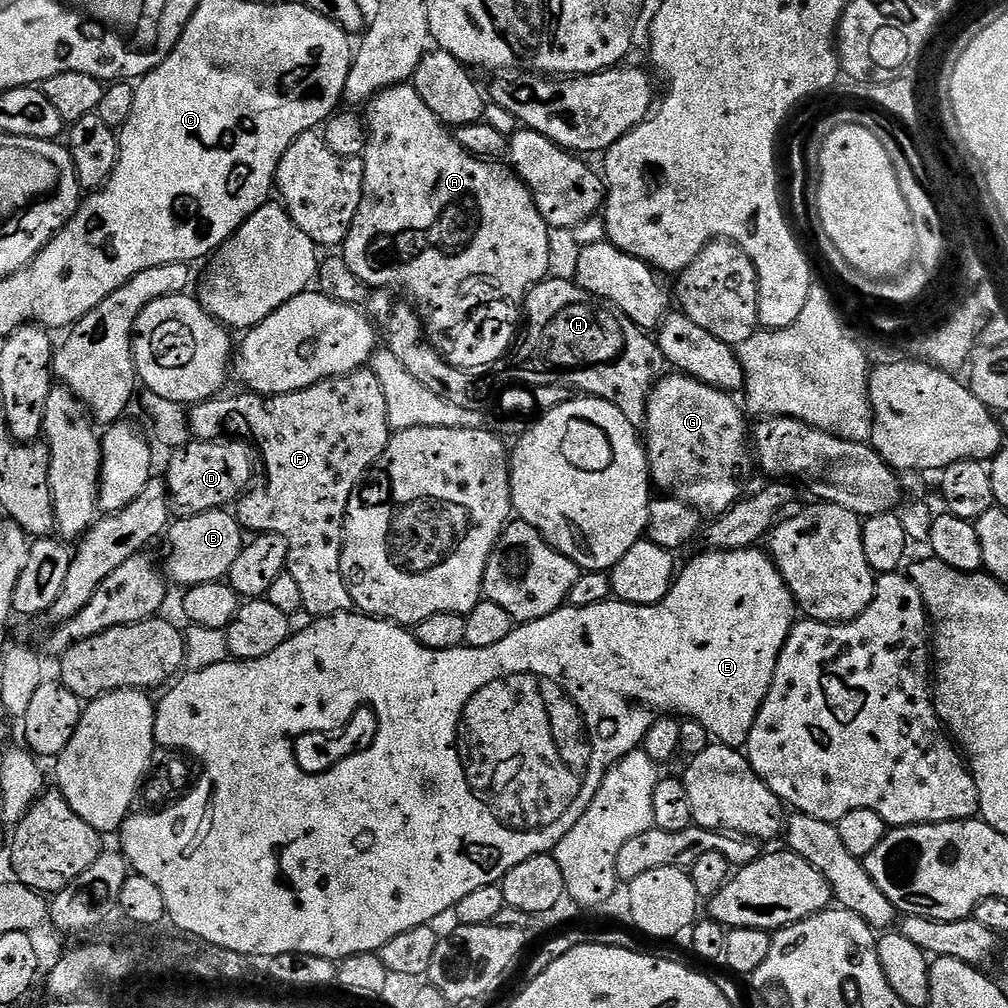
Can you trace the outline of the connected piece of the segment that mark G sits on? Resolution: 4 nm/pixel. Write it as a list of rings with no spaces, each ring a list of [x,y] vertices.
[[[683,374],[661,376],[648,399],[642,436],[646,441],[648,471],[653,485],[663,495],[688,504],[704,518],[721,516],[733,508],[746,492],[744,471],[748,468],[748,460],[750,464],[750,424],[748,428],[749,417],[741,401],[736,399],[733,393],[724,392],[721,388],[711,388]]]

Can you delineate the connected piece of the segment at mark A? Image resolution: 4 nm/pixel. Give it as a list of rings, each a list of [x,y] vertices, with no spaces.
[[[411,83],[395,84],[393,88],[384,88],[377,96],[368,101],[366,123],[368,125],[368,141],[362,157],[364,162],[362,202],[358,206],[358,214],[350,226],[350,234],[344,239],[342,245],[342,255],[344,261],[348,263],[348,271],[361,285],[369,284],[367,286],[369,289],[409,292],[409,294],[404,294],[411,297],[418,305],[420,319],[424,322],[424,335],[436,349],[441,360],[445,360],[450,366],[465,370],[488,370],[488,367],[491,369],[493,366],[499,365],[509,355],[510,349],[517,339],[529,290],[543,280],[549,279],[550,276],[550,272],[548,272],[548,267],[552,264],[552,240],[548,237],[550,229],[542,218],[542,214],[538,214],[538,206],[534,202],[530,190],[520,181],[520,177],[505,167],[503,163],[479,160],[476,156],[471,156],[456,141],[455,135],[440,123],[434,110],[430,110],[430,106],[426,106],[426,102],[422,102],[422,98]]]

